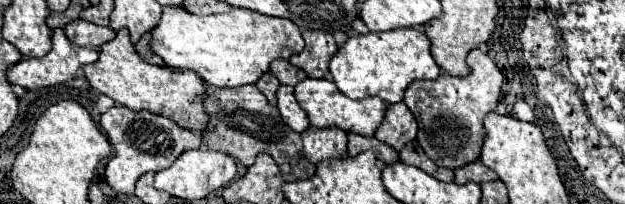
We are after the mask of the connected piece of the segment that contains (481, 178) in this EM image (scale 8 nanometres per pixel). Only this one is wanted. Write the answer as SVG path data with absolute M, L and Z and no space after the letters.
M475 161L471 165L465 165L463 169L455 171L455 183L465 185L465 183L485 183L485 181L495 181L499 179L491 169L487 169L481 161Z

